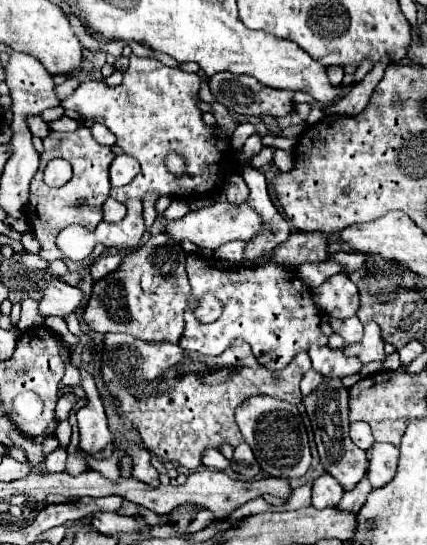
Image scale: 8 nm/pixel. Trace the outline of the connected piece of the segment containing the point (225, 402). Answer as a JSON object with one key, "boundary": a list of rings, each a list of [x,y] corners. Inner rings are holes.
{"boundary":[[[121,333],[105,335],[101,361],[103,361],[101,365],[103,379],[107,387],[111,389],[111,393],[119,399],[117,413],[121,413],[133,423],[133,427],[139,431],[143,439],[143,447],[155,453],[157,457],[161,457],[163,461],[175,461],[187,469],[197,469],[207,449],[221,449],[223,443],[237,447],[243,441],[233,413],[235,413],[235,407],[241,405],[245,399],[253,395],[269,395],[269,397],[299,405],[303,401],[299,383],[303,375],[311,369],[309,355],[299,353],[297,359],[293,359],[285,369],[271,371],[253,357],[251,347],[245,341],[233,343],[217,357],[205,357],[199,353],[189,353],[173,343],[145,343],[141,339],[127,337]]]}

